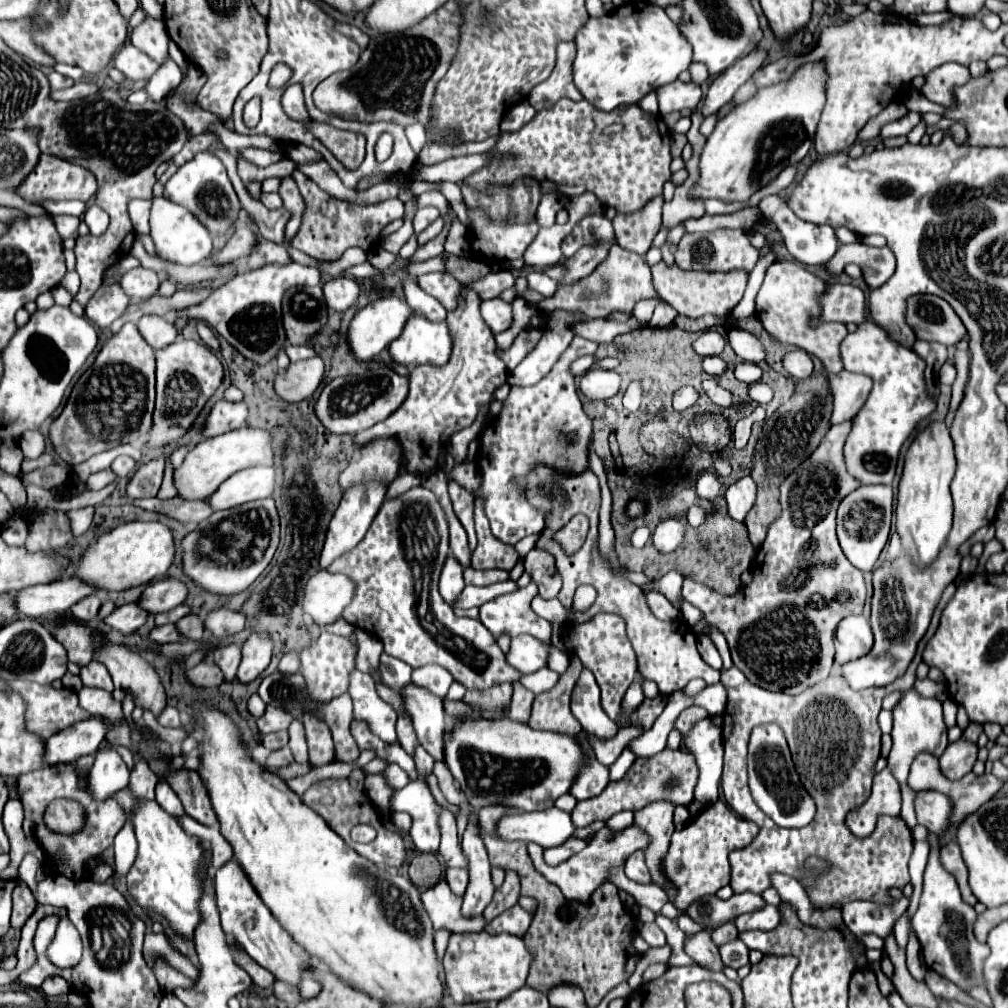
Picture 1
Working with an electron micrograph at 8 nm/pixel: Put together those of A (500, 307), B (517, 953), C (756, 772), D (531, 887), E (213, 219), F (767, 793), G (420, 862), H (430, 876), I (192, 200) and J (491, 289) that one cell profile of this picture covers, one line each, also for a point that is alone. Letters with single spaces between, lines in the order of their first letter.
A
B
C F
D
E I
G H
J

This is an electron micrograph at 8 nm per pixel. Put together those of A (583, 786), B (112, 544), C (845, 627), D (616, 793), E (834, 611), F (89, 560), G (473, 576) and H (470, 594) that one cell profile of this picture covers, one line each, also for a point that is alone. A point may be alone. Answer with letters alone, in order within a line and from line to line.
A
B F
C
D
E
G
H

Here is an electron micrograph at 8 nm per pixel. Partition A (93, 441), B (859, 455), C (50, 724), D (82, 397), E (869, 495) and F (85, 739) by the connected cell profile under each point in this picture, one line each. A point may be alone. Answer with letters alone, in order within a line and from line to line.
A D
B
C
E
F

